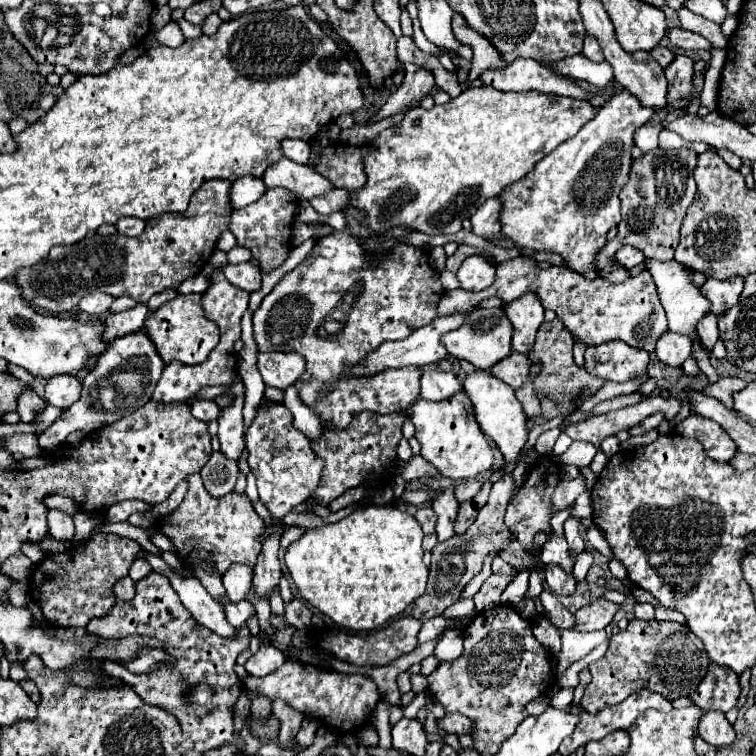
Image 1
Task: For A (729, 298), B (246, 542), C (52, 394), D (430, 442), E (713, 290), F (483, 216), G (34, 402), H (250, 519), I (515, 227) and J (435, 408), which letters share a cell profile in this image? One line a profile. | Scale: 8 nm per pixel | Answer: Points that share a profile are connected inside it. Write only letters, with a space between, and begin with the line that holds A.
A E
B H
C
D J
F
G
I

